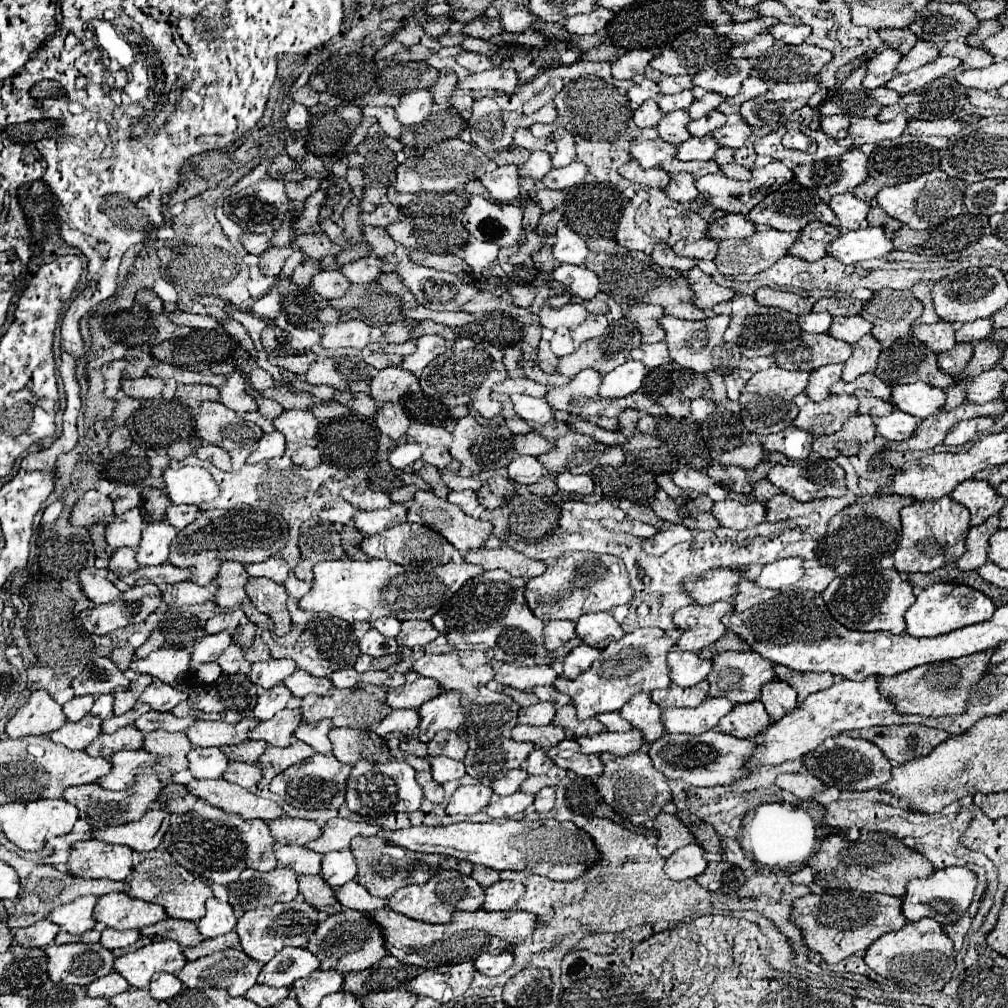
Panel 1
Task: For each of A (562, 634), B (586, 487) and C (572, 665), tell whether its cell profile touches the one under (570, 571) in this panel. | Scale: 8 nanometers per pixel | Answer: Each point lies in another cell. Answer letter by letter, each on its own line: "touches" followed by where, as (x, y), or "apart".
A: touches (560, 619)
B: apart
C: apart

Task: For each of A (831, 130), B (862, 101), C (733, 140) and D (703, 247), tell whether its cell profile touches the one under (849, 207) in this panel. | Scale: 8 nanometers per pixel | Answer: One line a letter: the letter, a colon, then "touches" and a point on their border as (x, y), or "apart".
A: apart
B: apart
C: apart
D: apart

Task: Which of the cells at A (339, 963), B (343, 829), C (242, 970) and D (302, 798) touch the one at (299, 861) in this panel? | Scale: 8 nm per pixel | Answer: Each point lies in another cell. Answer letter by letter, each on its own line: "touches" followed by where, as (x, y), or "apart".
A: apart
B: touches (312, 850)
C: apart
D: apart

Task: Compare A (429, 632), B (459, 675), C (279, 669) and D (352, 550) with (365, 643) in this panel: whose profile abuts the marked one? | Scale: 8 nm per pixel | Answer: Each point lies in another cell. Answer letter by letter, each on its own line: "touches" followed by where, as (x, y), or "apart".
A: touches (396, 643)
B: apart
C: apart
D: apart

